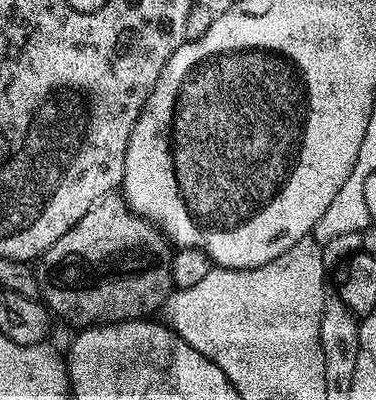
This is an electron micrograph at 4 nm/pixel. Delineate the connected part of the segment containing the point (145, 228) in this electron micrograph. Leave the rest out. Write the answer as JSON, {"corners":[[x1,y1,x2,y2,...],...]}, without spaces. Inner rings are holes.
{"corners":[[111,194,92,206,68,234,38,257,34,276,38,280,41,299,57,319,59,316,77,326,118,324,121,320,141,320,161,309,172,291,171,255,172,248,166,237,149,220,130,211,121,195]]}

